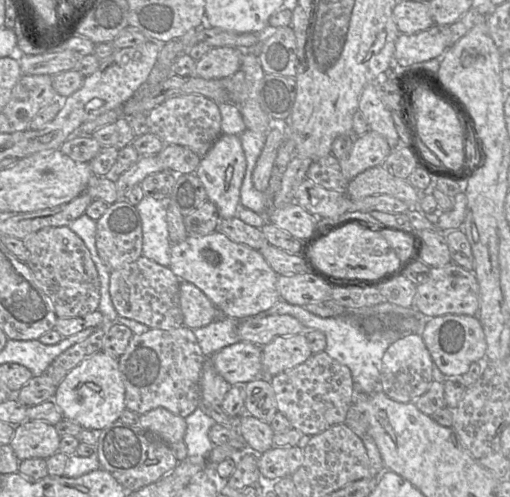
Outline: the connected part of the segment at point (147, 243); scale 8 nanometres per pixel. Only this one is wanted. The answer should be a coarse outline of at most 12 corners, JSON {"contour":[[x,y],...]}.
{"contour":[[170,197],[136,206],[142,256],[169,267],[166,209]]}

